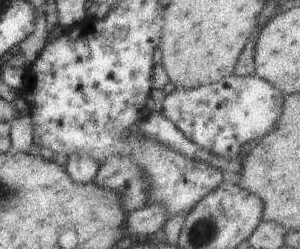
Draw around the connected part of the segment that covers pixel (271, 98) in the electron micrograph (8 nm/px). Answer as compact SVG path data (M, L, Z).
M257 74L251 77L229 75L193 89L175 88L166 95L161 112L203 151L221 159L236 159L245 143L263 139L271 133L277 117L281 115L281 103L283 99L279 91Z

